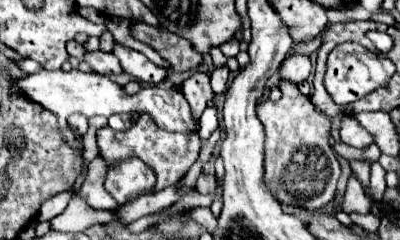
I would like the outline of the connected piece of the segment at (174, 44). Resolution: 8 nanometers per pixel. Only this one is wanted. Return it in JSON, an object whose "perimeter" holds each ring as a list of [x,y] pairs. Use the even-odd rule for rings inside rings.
{"perimeter":[[[131,20],[129,30],[135,40],[155,48],[161,54],[161,58],[169,62],[171,70],[195,70],[195,66],[201,62],[201,54],[193,50],[193,44],[169,32],[167,28],[157,30],[155,26]]]}

